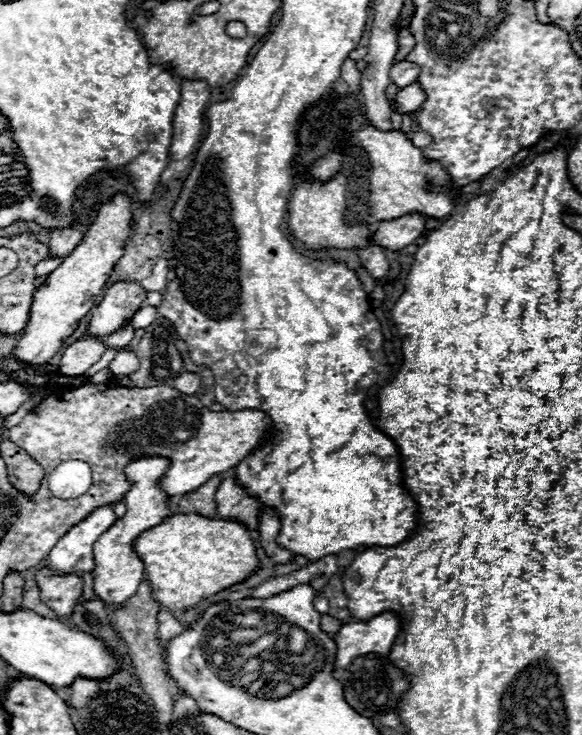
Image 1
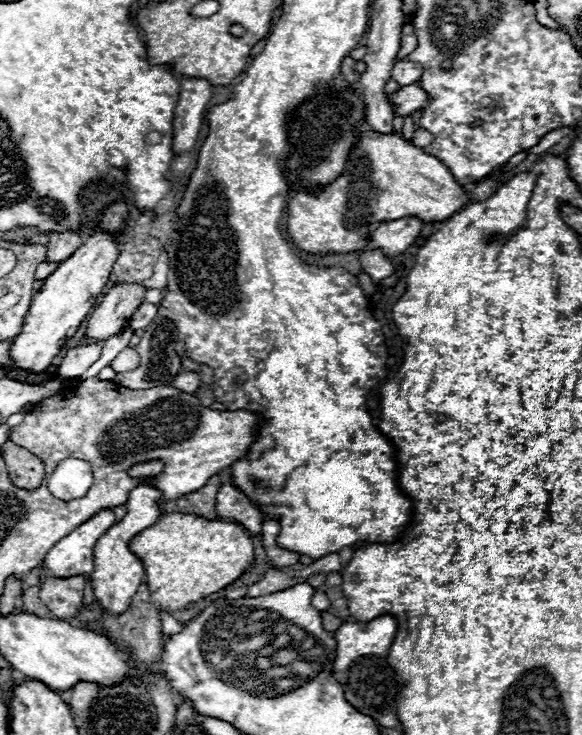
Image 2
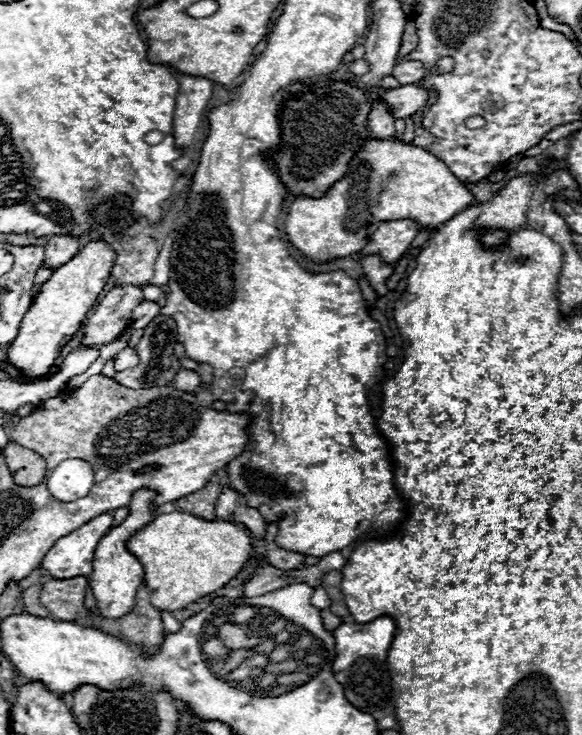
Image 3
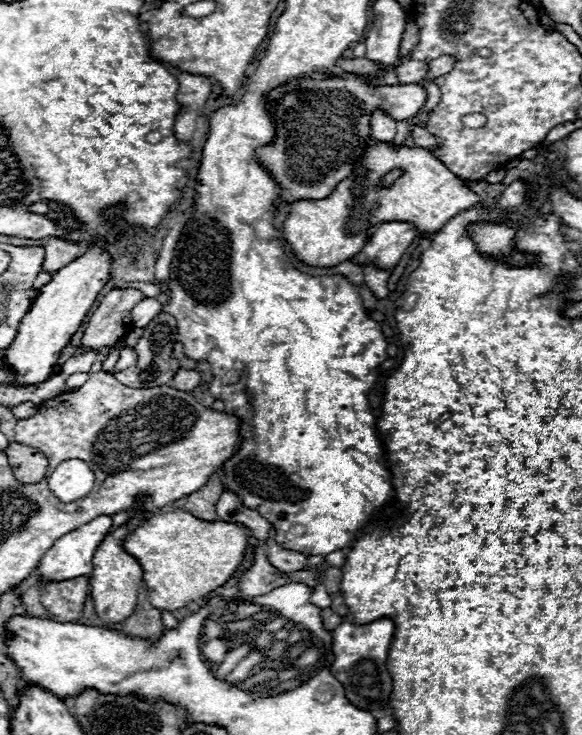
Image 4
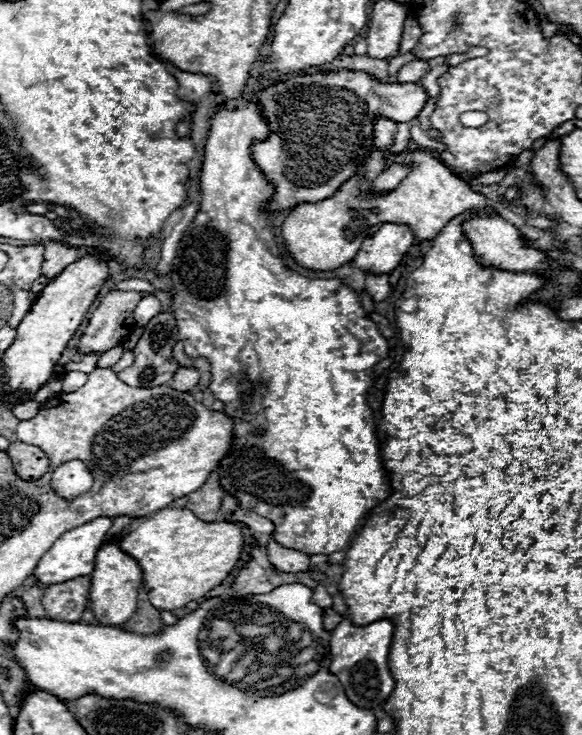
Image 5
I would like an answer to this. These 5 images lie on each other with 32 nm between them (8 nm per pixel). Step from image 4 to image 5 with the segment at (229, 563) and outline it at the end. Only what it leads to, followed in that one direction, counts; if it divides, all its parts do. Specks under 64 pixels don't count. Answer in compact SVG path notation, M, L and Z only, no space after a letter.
M172 508L172 510L160 510L152 514L146 522L138 526L138 530L132 530L130 534L122 538L120 548L140 564L142 578L144 578L144 590L148 592L152 606L158 610L176 610L176 608L186 606L190 600L202 598L206 592L222 584L228 574L232 574L244 550L244 534L242 534L242 528L236 524L204 522L196 518L194 514L190 514L188 510Z

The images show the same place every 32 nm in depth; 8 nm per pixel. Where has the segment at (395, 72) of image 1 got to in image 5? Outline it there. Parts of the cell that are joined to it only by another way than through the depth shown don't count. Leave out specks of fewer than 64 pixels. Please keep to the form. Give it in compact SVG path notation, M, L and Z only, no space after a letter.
M414 60L414 62L404 64L404 66L398 70L398 82L400 82L400 84L418 82L418 80L422 80L428 72L430 72L430 66L428 66L426 62Z

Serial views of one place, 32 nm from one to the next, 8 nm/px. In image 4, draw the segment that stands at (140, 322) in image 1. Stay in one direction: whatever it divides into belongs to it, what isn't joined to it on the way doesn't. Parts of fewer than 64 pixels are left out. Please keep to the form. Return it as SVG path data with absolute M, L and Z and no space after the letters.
M144 298L138 306L136 312L132 314L132 326L134 328L144 328L154 316L158 316L162 312L162 306L158 304L158 300L152 298Z

